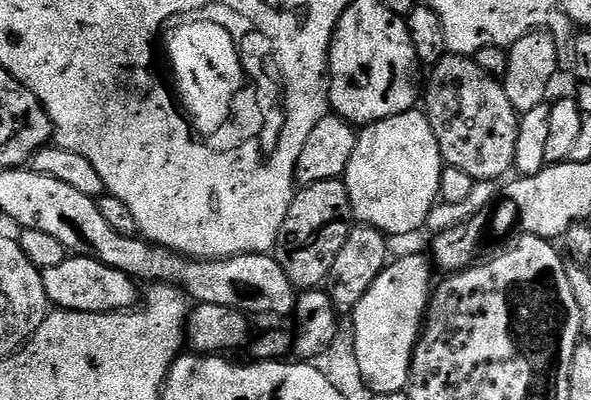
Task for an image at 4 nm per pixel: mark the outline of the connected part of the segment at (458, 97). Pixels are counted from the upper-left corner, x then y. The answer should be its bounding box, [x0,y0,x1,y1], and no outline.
[424,52,520,182]

